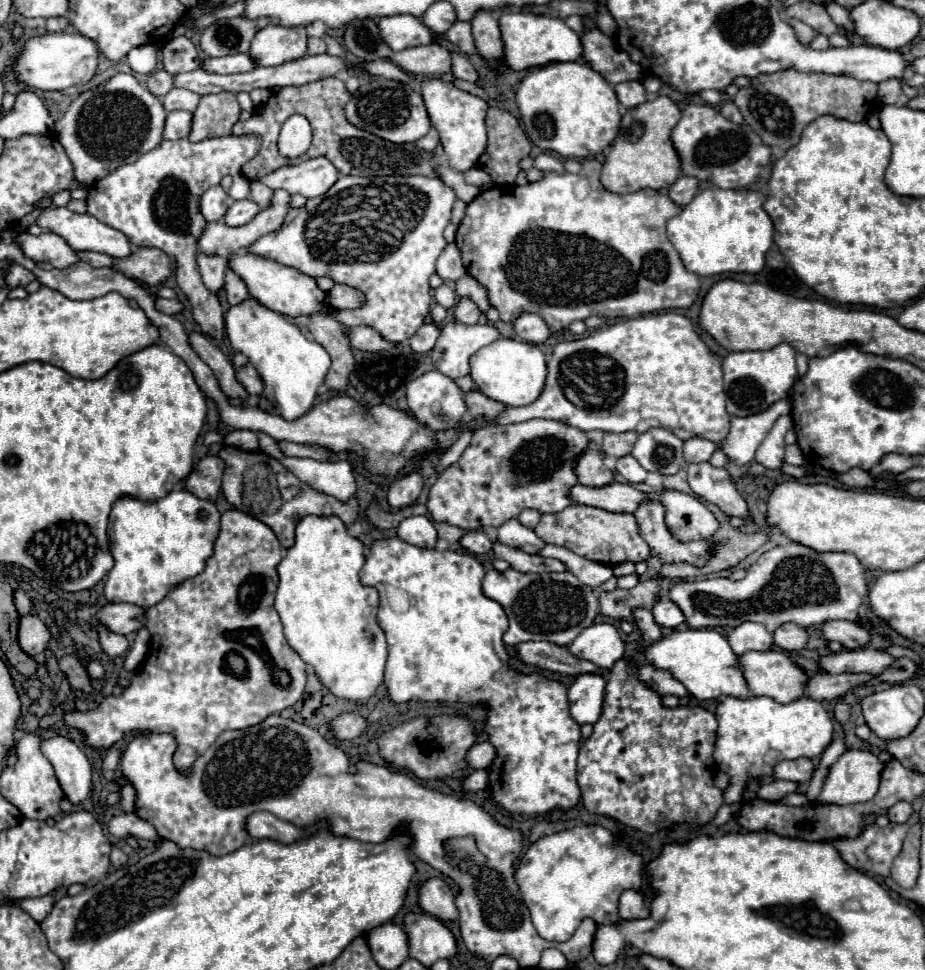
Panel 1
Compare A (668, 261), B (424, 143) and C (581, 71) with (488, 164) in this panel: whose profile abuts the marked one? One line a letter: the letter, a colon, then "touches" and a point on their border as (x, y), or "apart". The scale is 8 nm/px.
A: touches (504, 185)
B: apart
C: touches (526, 133)

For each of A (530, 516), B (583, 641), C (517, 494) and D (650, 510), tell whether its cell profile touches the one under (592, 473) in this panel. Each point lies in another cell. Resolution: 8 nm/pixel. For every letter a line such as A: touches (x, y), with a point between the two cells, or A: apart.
A: apart
B: apart
C: touches (577, 464)
D: apart

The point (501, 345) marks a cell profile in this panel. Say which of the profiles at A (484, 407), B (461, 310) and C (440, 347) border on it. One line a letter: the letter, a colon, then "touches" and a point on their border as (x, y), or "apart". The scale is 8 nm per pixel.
A: touches (491, 398)
B: apart
C: touches (479, 350)

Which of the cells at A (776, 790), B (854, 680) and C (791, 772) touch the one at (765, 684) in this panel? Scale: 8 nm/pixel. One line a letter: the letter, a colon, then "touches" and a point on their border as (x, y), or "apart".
A: apart
B: touches (804, 685)
C: apart

